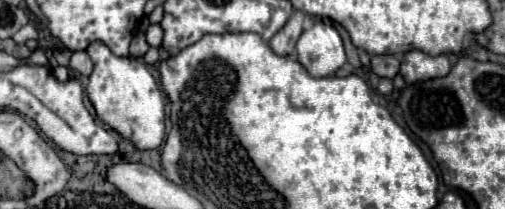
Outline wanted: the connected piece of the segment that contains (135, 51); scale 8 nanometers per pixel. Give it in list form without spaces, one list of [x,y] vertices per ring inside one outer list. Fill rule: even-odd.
[[[144,31],[136,33],[134,39],[132,39],[132,43],[130,43],[130,55],[142,59],[148,49],[150,49],[150,45],[148,45],[148,41],[146,41],[146,33],[144,33]]]

